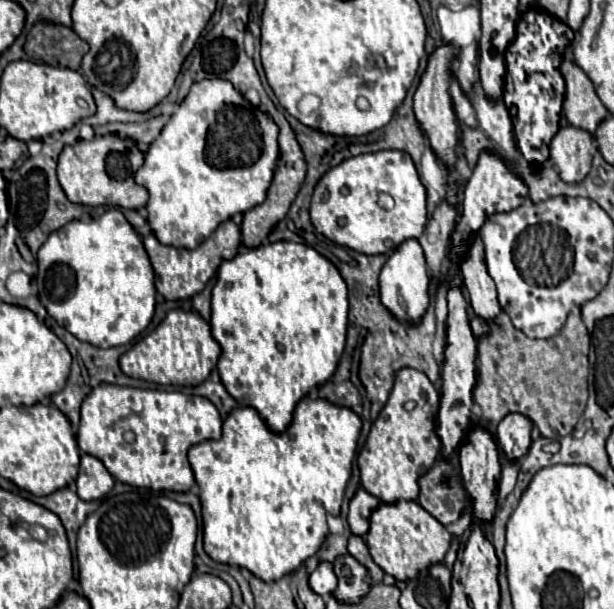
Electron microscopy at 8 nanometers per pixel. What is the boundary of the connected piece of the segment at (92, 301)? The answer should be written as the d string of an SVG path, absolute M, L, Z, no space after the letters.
M116 208L92 222L72 220L38 250L38 298L48 314L78 340L98 348L122 346L150 324L156 304L154 270L142 238Z

